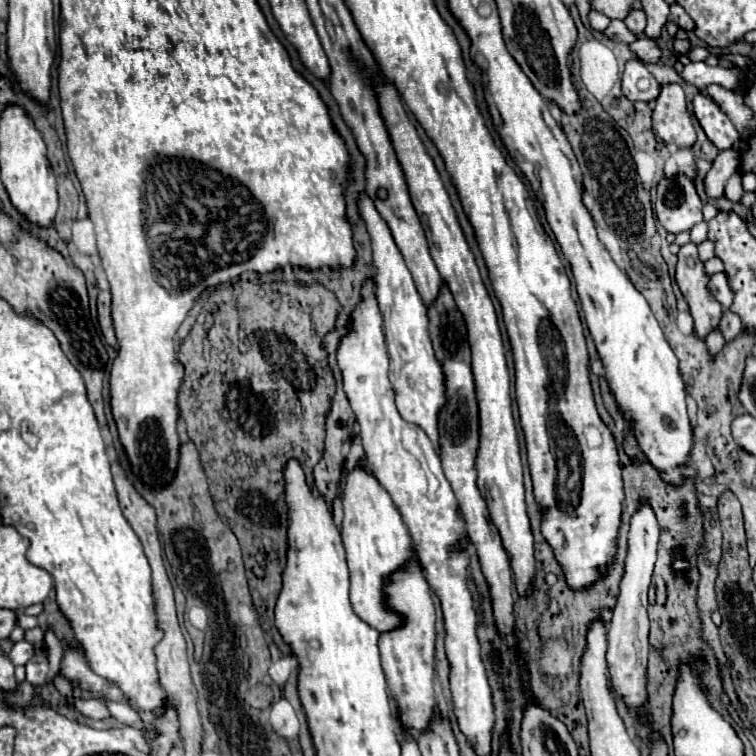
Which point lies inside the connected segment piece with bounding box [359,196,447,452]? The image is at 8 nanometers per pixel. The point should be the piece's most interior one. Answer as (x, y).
(418, 378)

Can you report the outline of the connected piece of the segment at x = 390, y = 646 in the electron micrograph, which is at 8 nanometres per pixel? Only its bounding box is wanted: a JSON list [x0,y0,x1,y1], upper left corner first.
[379,560,437,734]

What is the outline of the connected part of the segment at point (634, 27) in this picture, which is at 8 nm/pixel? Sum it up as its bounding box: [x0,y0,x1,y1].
[623,8,647,36]

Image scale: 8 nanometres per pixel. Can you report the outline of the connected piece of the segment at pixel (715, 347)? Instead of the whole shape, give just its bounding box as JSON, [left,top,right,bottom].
[705,328,725,356]

